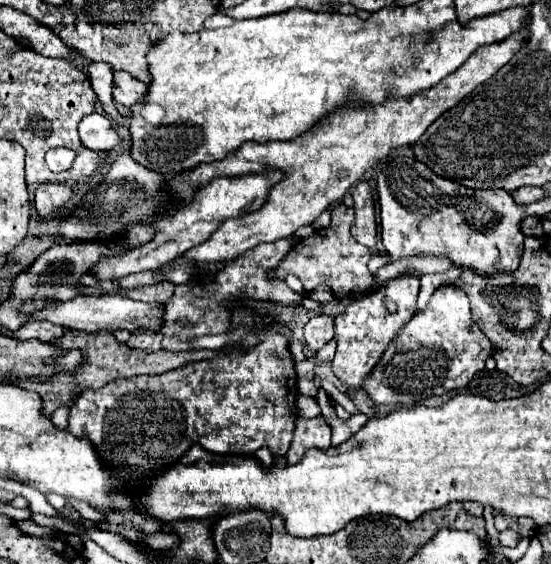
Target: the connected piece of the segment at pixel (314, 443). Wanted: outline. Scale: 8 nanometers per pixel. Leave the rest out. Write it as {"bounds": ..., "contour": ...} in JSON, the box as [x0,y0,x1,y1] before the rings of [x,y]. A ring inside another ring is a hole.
{"bounds":[286,416,330,464],"contour":[[[322,416],[296,420],[296,432],[294,432],[290,450],[286,452],[286,462],[296,464],[310,448],[318,448],[318,450],[330,448],[330,428],[326,428],[326,422]]]}

